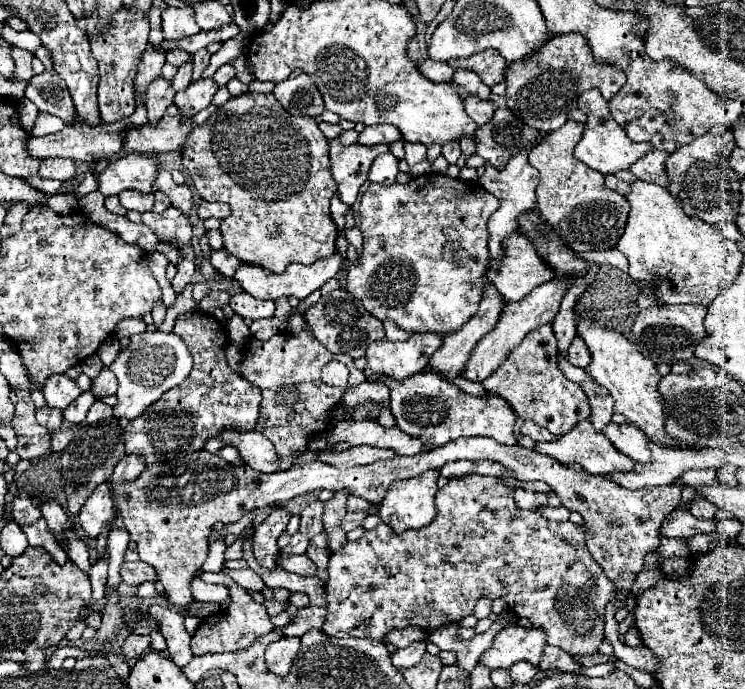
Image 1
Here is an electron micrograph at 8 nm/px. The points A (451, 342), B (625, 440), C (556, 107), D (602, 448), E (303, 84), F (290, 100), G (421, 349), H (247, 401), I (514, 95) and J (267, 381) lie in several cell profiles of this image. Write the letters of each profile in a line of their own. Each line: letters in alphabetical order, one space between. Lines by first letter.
A
B
C I
D
E F
G
H
J

